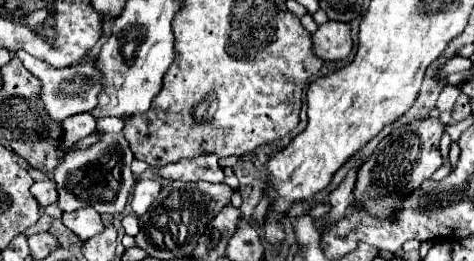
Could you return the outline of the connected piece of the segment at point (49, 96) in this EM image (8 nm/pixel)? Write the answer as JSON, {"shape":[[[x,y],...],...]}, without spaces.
{"shape":[[[18,51],[16,53],[20,57],[20,61],[24,63],[24,67],[40,79],[42,87],[38,93],[38,99],[44,103],[44,111],[48,113],[48,117],[56,123],[62,123],[66,117],[72,117],[76,113],[86,113],[90,109],[94,109],[94,105],[98,105],[98,89],[102,89],[102,77],[98,77],[98,71],[94,69],[94,63],[78,63],[78,65],[70,65],[64,69],[54,69],[50,65],[46,65],[44,61]]]}

